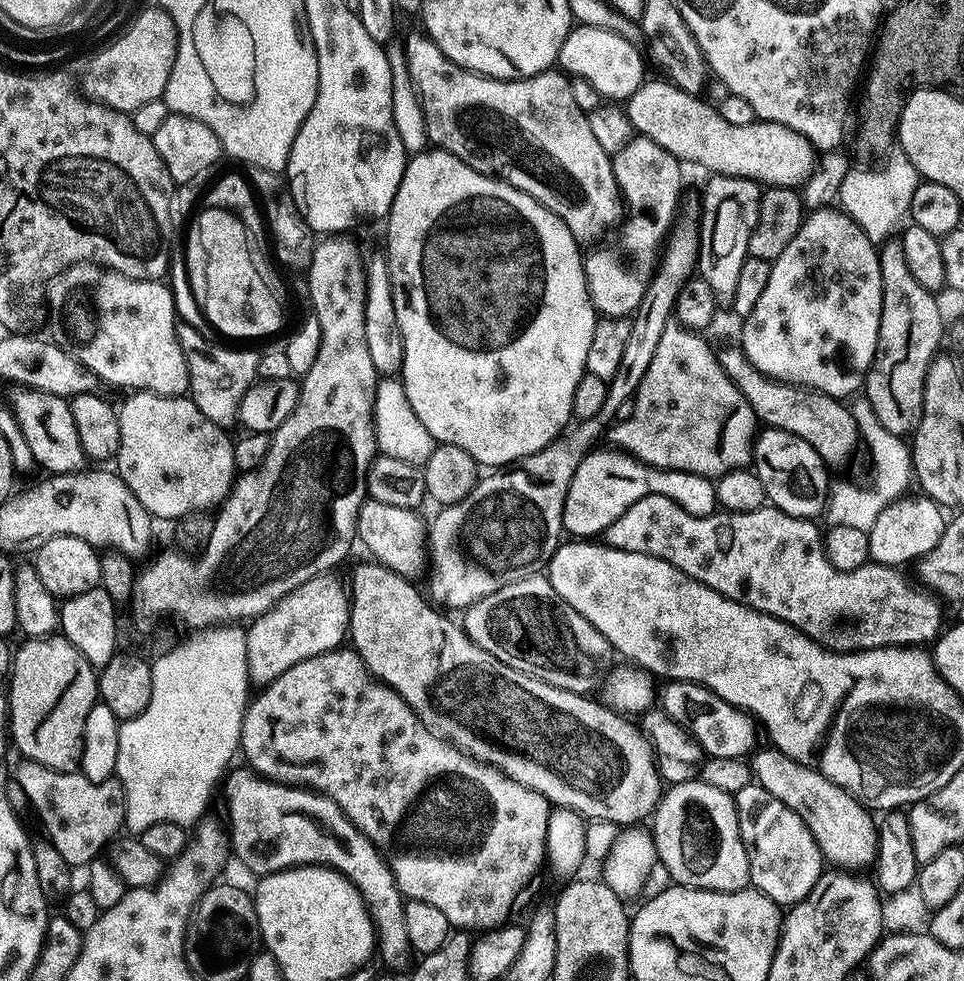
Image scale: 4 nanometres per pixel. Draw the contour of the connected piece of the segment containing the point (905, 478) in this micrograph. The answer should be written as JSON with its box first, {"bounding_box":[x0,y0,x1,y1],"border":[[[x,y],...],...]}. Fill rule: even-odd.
{"bounding_box":[826,404,914,532],"border":[[[856,404],[854,411],[859,415],[859,422],[863,425],[875,453],[875,485],[872,489],[858,490],[849,487],[845,482],[833,483],[828,493],[826,516],[832,519],[830,521],[833,525],[856,527],[860,531],[868,532],[878,522],[884,508],[901,499],[909,491],[908,483],[910,485],[913,483],[914,469],[909,445],[907,443],[904,445],[900,441],[903,439],[897,433],[891,432],[883,419],[880,421],[876,417],[874,409],[867,408],[864,404]]]}

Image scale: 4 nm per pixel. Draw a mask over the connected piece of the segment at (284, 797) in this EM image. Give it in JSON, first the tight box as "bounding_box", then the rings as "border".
{"bounding_box":[222,767,409,960],"border":[[[233,767],[222,784],[224,808],[228,811],[226,836],[230,841],[231,851],[232,848],[236,851],[237,858],[250,871],[257,872],[257,877],[260,878],[271,876],[275,872],[286,872],[292,868],[305,866],[323,866],[339,872],[360,892],[360,897],[364,900],[365,907],[368,908],[368,917],[372,920],[372,926],[376,930],[376,946],[379,955],[384,955],[388,960],[396,960],[403,952],[407,953],[409,947],[404,917],[405,897],[400,895],[400,887],[396,882],[392,867],[375,841],[352,823],[347,813],[331,796],[321,794],[309,787],[270,780],[261,776],[259,772],[253,771],[251,767],[243,767]]]}

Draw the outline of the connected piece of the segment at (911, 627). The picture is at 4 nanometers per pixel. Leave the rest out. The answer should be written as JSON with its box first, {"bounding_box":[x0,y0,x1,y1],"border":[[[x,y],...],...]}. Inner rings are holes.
{"bounding_box":[606,496,942,654],"border":[[[647,496],[638,501],[634,506],[630,506],[630,510],[624,515],[622,523],[614,524],[608,529],[606,543],[609,548],[625,548],[628,552],[650,554],[654,558],[662,558],[662,562],[670,562],[670,566],[682,570],[687,576],[702,582],[706,586],[710,586],[710,590],[714,590],[731,600],[736,600],[738,603],[744,604],[745,607],[752,608],[755,612],[761,612],[766,616],[772,616],[776,620],[789,624],[789,626],[801,632],[803,636],[807,636],[813,643],[820,645],[820,647],[827,649],[829,652],[851,654],[853,652],[870,652],[873,648],[924,646],[920,644],[928,643],[931,645],[942,632],[942,627],[940,628],[940,604],[938,602],[940,600],[931,591],[923,592],[922,589],[915,588],[910,581],[905,580],[903,574],[900,573],[903,571],[899,567],[869,562],[862,565],[860,569],[850,570],[849,572],[836,569],[832,565],[833,557],[828,555],[825,548],[825,533],[822,530],[820,532],[816,522],[791,516],[771,506],[763,506],[753,512],[717,510],[710,516],[691,516],[689,512],[682,510],[682,506],[678,506],[670,498],[665,496]]]}

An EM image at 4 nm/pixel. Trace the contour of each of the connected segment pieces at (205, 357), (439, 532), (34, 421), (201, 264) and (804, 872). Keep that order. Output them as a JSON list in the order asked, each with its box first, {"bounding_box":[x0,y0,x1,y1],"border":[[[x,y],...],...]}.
[{"bounding_box":[176,322,260,426],"border":[[[183,322],[177,323],[176,337],[182,346],[182,354],[188,367],[190,398],[198,406],[198,410],[206,414],[206,418],[221,426],[227,425],[227,420],[233,421],[237,417],[246,390],[257,383],[256,371],[260,356],[252,352],[235,352],[232,348],[226,349],[223,356],[208,345],[209,341],[198,330]]]},{"bounding_box":[426,416,606,610],"border":[[[598,416],[579,421],[569,427],[564,435],[548,444],[541,452],[528,457],[526,467],[532,476],[516,470],[500,470],[479,481],[477,488],[462,502],[445,504],[426,528],[426,575],[428,588],[426,596],[433,605],[441,609],[462,608],[469,610],[478,602],[496,595],[511,584],[522,582],[531,576],[539,576],[548,567],[548,562],[556,553],[564,532],[564,503],[572,474],[581,461],[593,451],[592,443],[603,437],[606,424]]]},{"bounding_box":[13,387,86,476],"border":[[[21,387],[13,398],[16,421],[30,446],[32,459],[52,476],[70,476],[85,471],[86,455],[82,438],[78,436],[78,426],[74,426],[71,403],[65,397],[53,393],[39,392],[35,388]]]},{"bounding_box":[184,207,284,340],"border":[[[205,207],[204,212],[197,211],[191,217],[186,228],[184,258],[188,267],[189,285],[197,306],[204,312],[208,323],[217,333],[229,336],[232,340],[256,340],[259,336],[272,336],[284,324],[284,316],[280,313],[281,301],[258,278],[258,270],[254,270],[254,262],[250,262],[248,235],[240,219],[232,212],[221,208]]]},{"bounding_box":[743,798,826,906],"border":[[[768,798],[752,816],[752,825],[743,833],[748,852],[748,879],[751,887],[781,906],[806,899],[826,871],[824,855],[806,822],[790,806]]]}]

